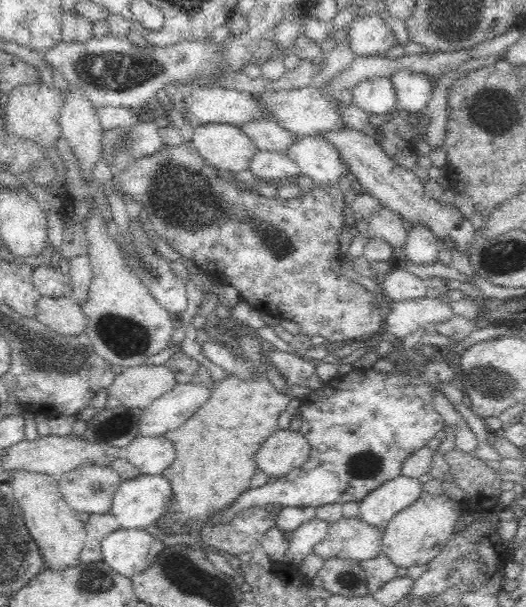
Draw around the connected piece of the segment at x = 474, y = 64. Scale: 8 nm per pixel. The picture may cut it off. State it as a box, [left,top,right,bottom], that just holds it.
[422,54,506,149]

